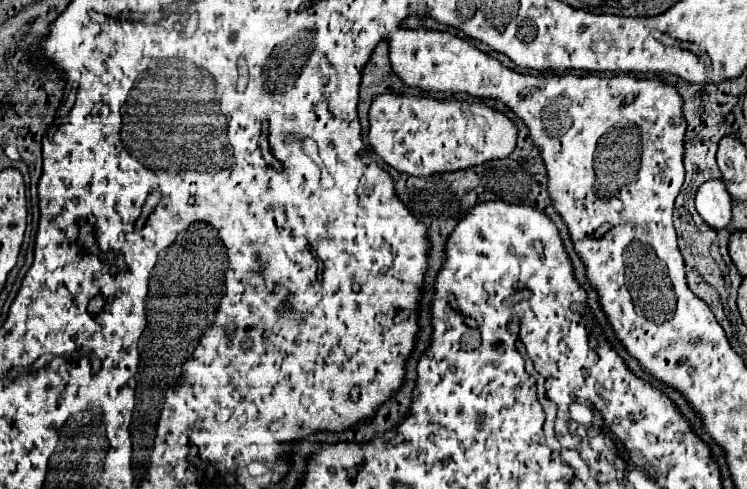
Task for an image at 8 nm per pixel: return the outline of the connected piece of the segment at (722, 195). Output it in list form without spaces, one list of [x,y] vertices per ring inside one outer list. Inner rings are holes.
[[[721,179],[705,181],[695,195],[695,209],[715,229],[727,229],[731,221],[731,197]]]

